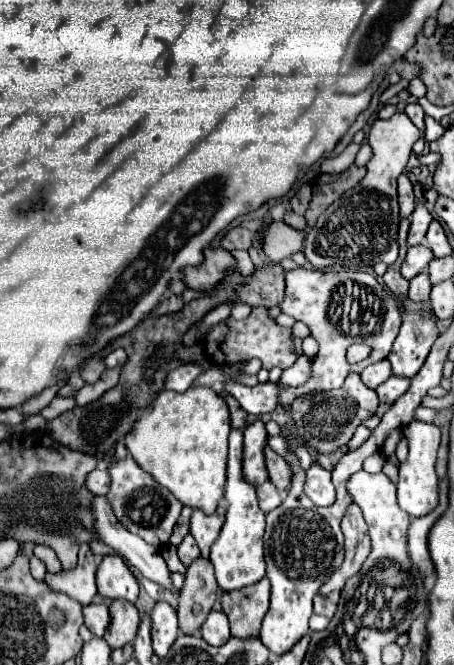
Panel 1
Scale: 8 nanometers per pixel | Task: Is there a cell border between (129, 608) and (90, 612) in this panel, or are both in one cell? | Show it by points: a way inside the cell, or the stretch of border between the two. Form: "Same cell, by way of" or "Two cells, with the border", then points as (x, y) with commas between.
Two cells, with the border (103, 638), (111, 624), (111, 616), (108, 607)

